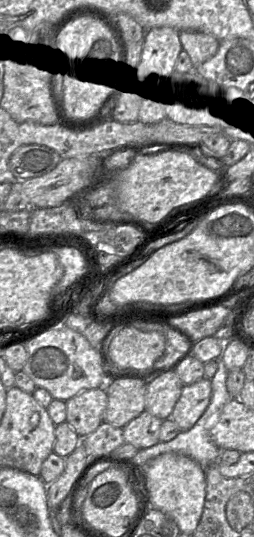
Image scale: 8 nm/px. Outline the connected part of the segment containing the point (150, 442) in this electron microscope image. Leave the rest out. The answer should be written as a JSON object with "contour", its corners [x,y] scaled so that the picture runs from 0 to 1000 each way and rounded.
{"contour":[[[563,765],[543,777],[516,782],[484,799],[492,825],[543,836],[571,836],[614,829],[626,819],[626,801],[642,782]]]}

